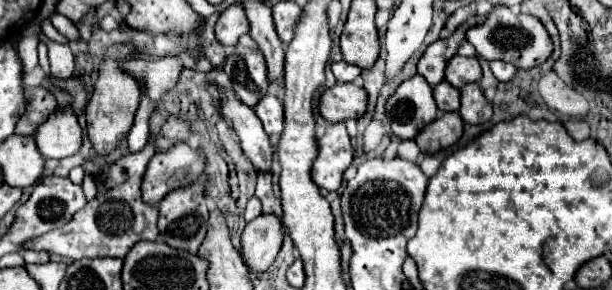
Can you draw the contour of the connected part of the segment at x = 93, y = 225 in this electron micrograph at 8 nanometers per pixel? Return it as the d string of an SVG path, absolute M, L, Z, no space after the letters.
M154 110L150 116L150 138L146 146L130 156L122 156L116 160L108 172L102 176L102 186L98 186L98 196L88 202L74 218L62 228L52 230L48 234L30 238L22 244L22 250L44 250L54 256L66 256L70 260L78 258L96 258L96 256L112 256L112 258L124 258L128 250L140 242L140 240L156 240L158 232L158 206L144 204L140 196L142 178L146 172L146 166L150 158L156 154L154 138L160 136L162 126L166 124L166 116L160 110Z

